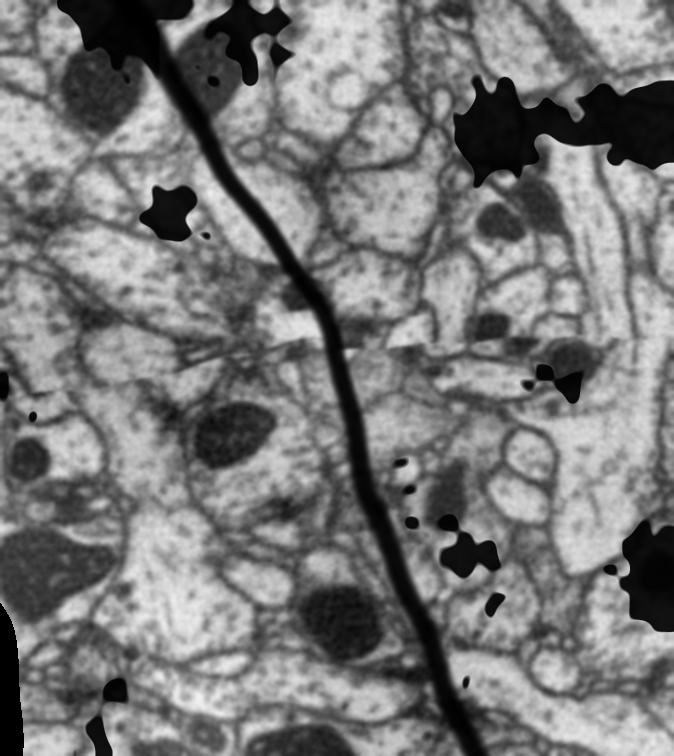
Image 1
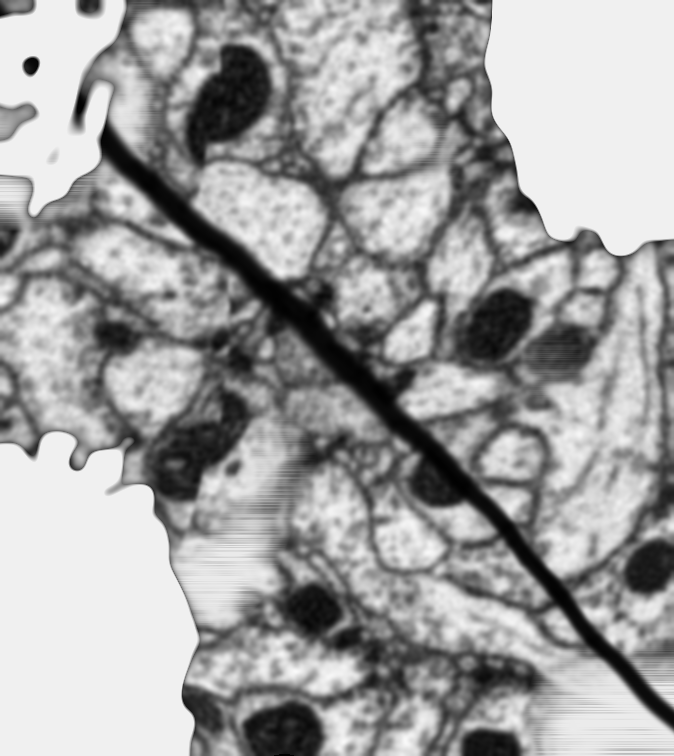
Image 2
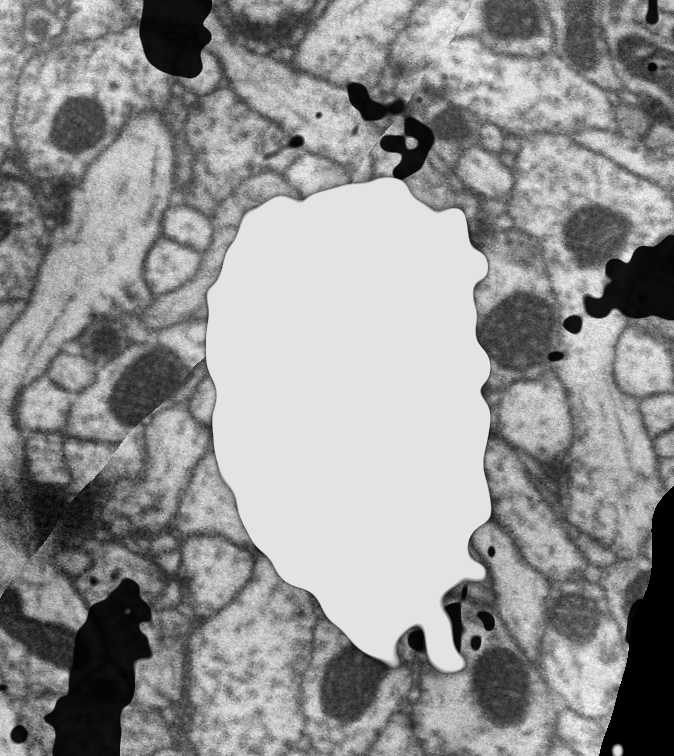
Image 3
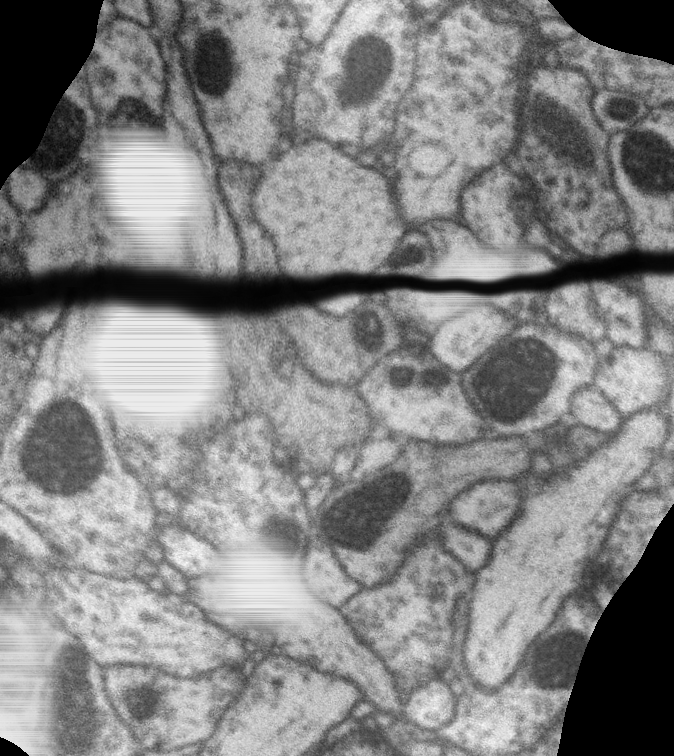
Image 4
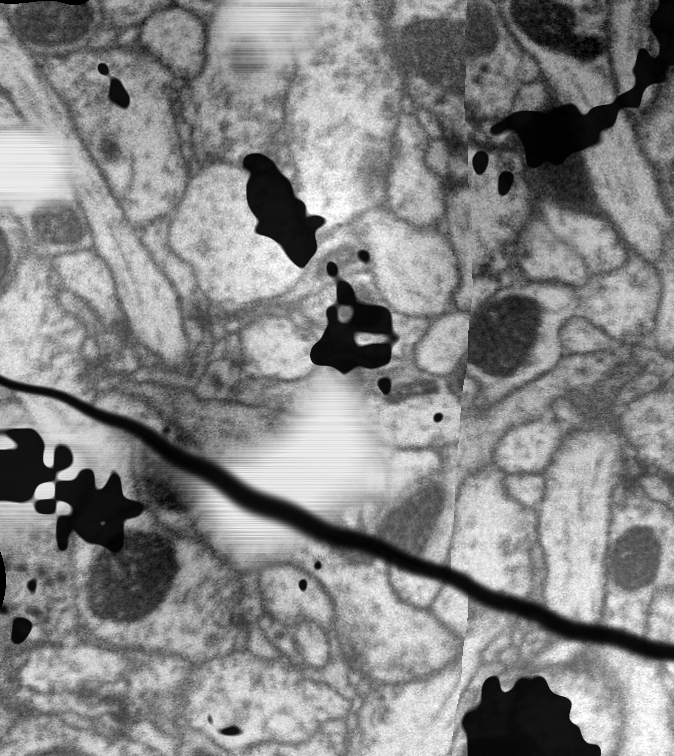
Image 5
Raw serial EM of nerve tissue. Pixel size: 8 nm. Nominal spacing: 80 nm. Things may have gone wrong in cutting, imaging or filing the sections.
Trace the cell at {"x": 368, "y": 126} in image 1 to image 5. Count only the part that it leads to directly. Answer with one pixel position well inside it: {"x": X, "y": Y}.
{"x": 414, "y": 193}

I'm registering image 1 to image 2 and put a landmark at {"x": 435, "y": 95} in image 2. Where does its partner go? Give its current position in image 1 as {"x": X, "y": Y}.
{"x": 419, "y": 101}

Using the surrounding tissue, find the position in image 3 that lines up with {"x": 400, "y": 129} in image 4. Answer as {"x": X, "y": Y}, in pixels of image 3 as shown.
{"x": 311, "y": 634}

